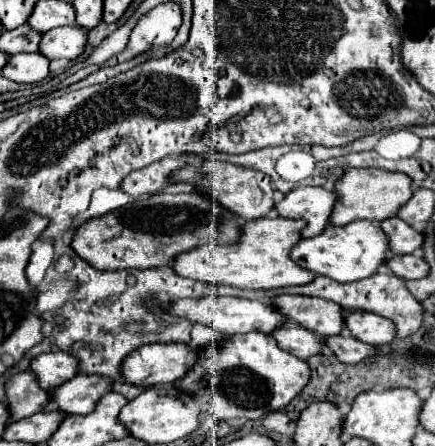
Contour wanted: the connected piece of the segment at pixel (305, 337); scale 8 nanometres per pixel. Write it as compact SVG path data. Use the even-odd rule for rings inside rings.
M290 319L284 321L284 325L280 325L278 329L274 329L272 337L276 339L280 349L286 349L290 355L298 359L308 359L310 355L320 353L322 347L322 337L308 329L302 329Z

